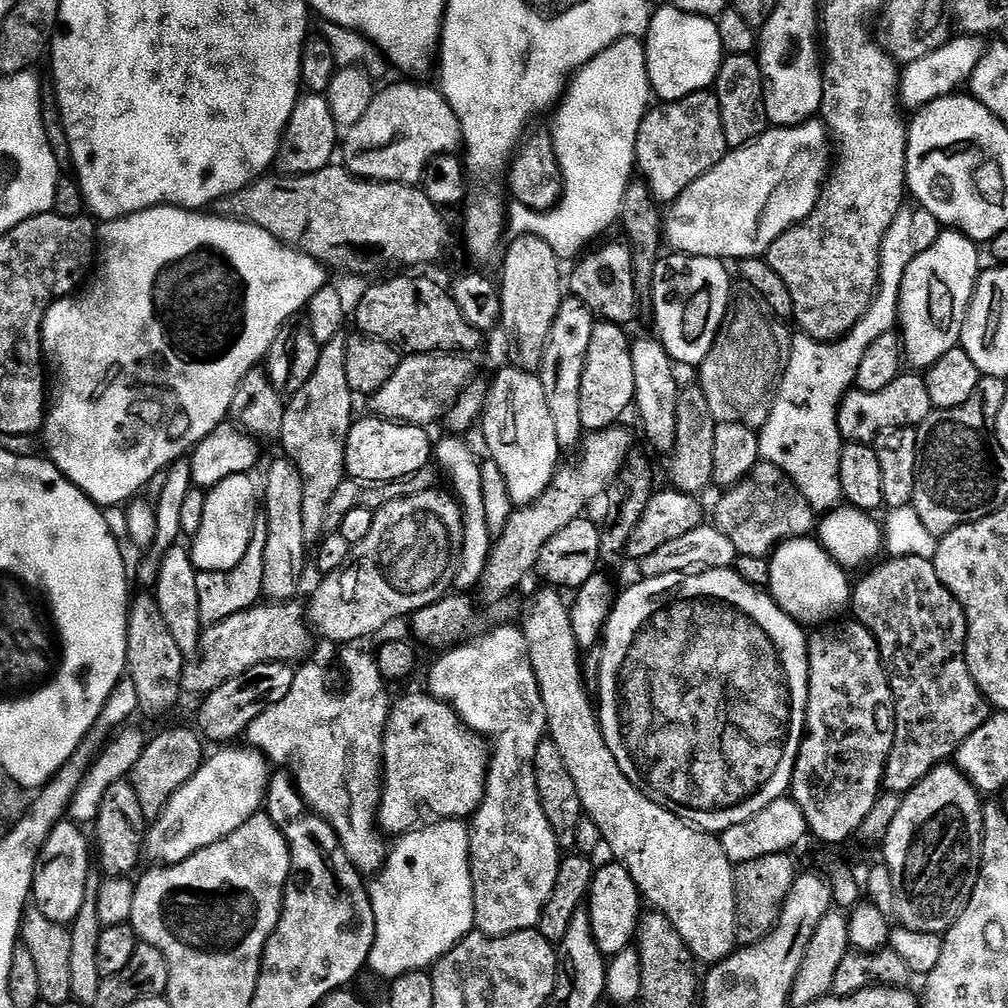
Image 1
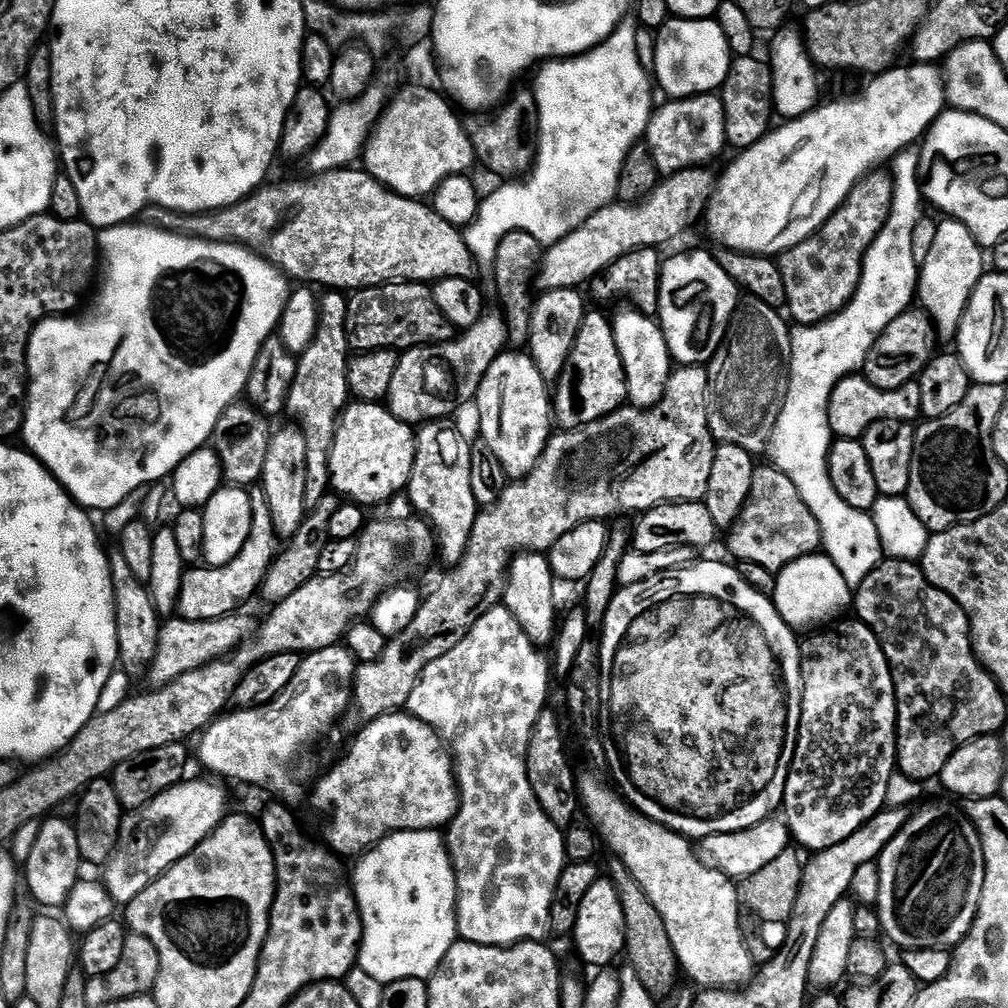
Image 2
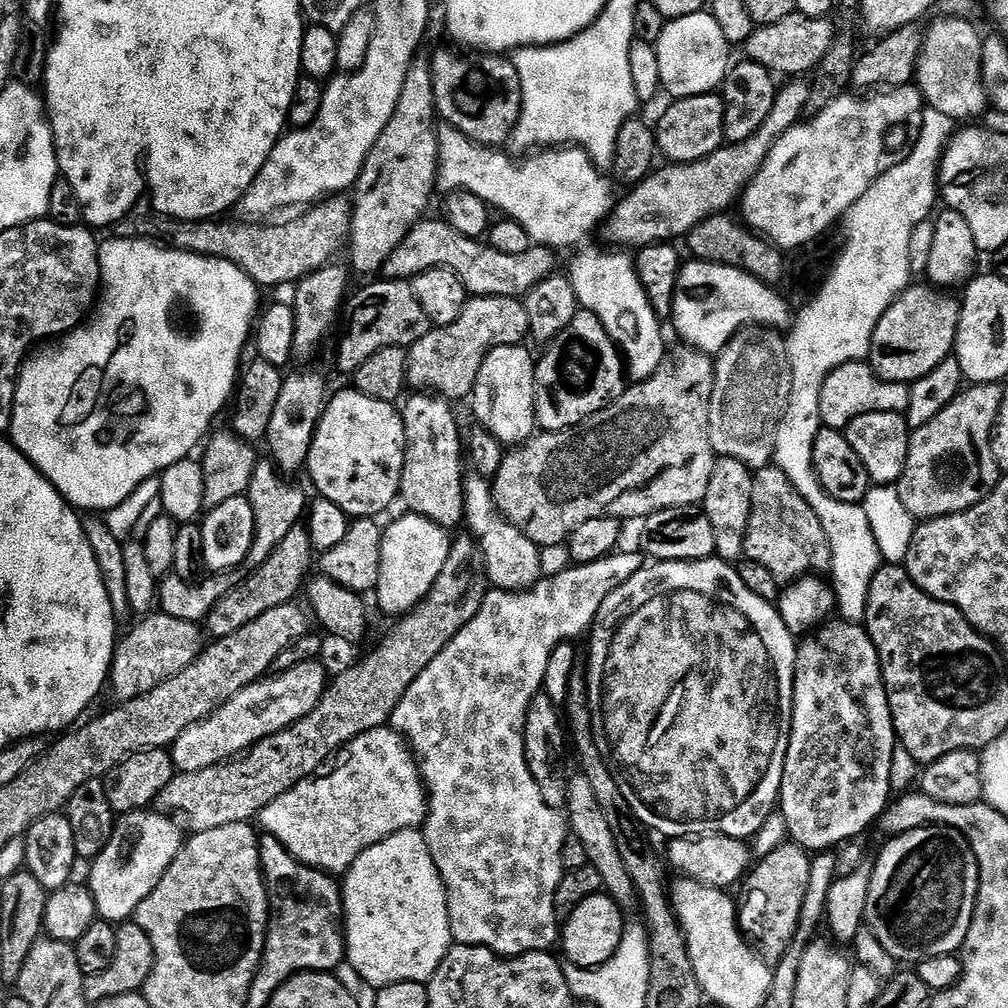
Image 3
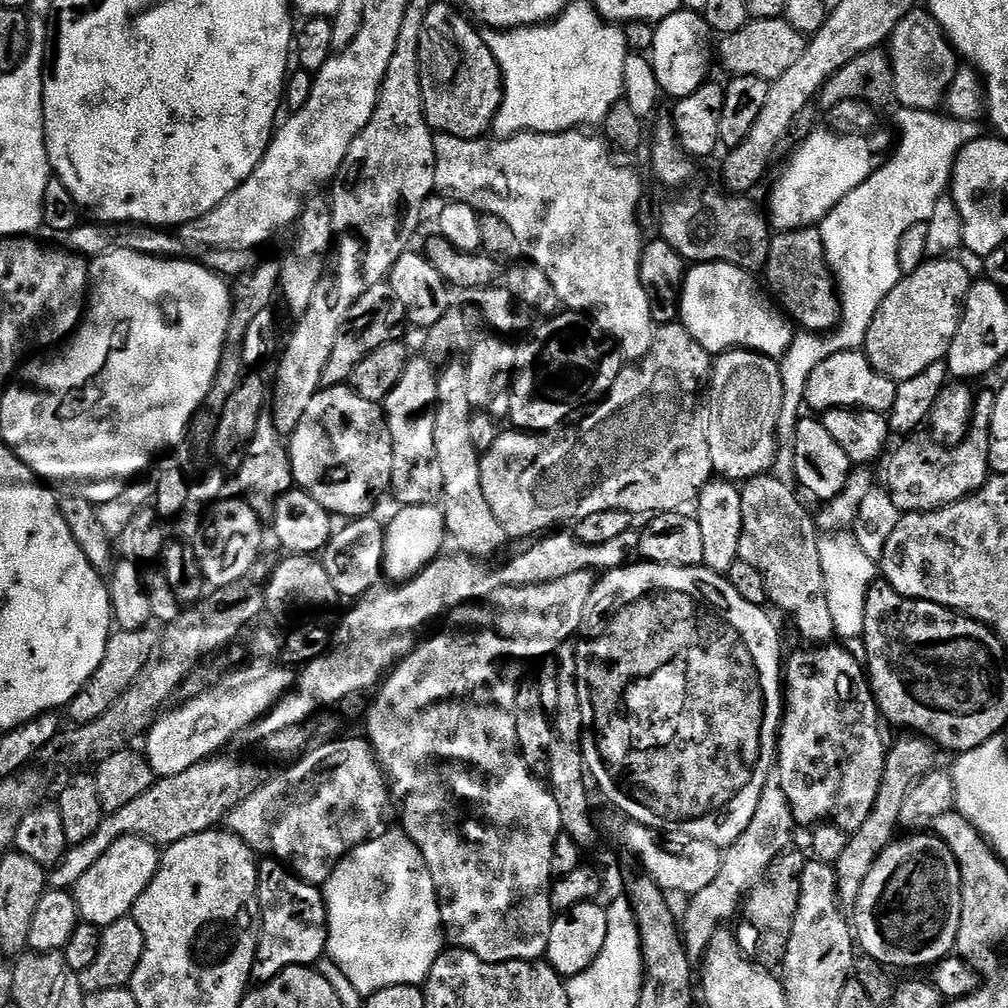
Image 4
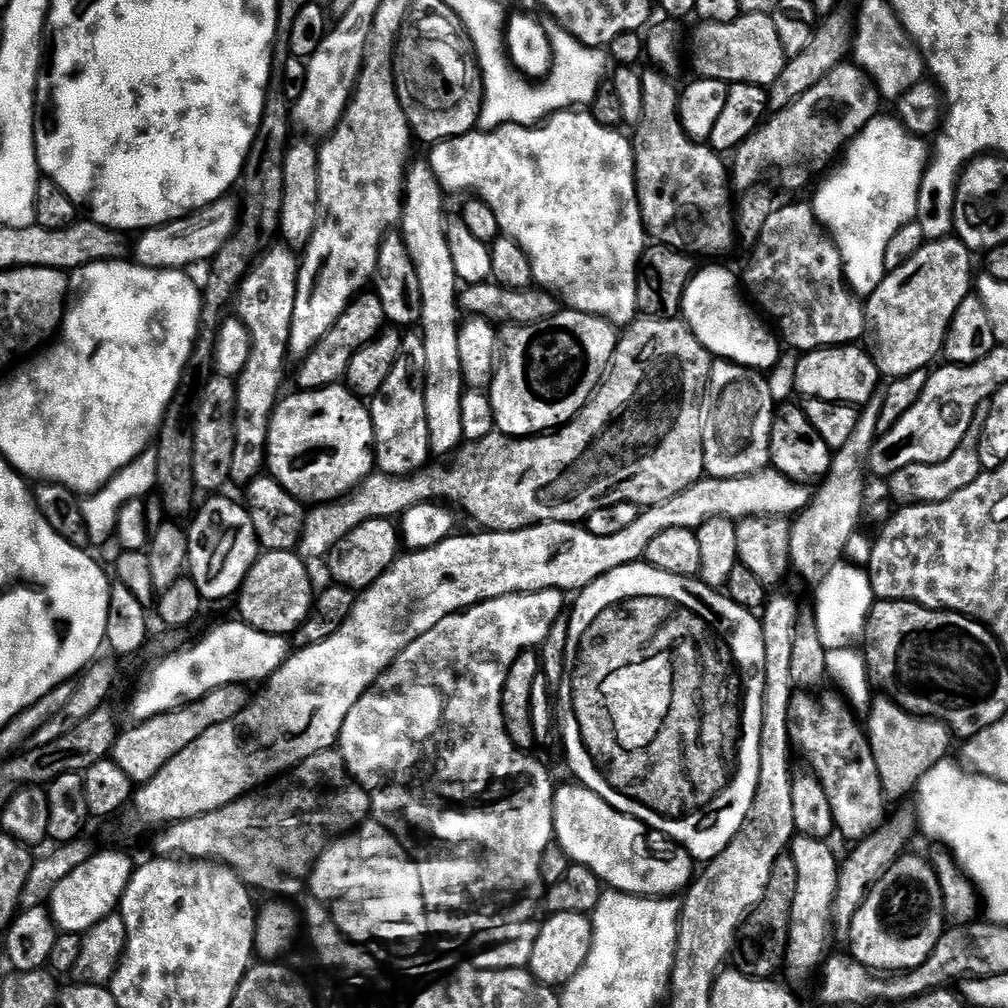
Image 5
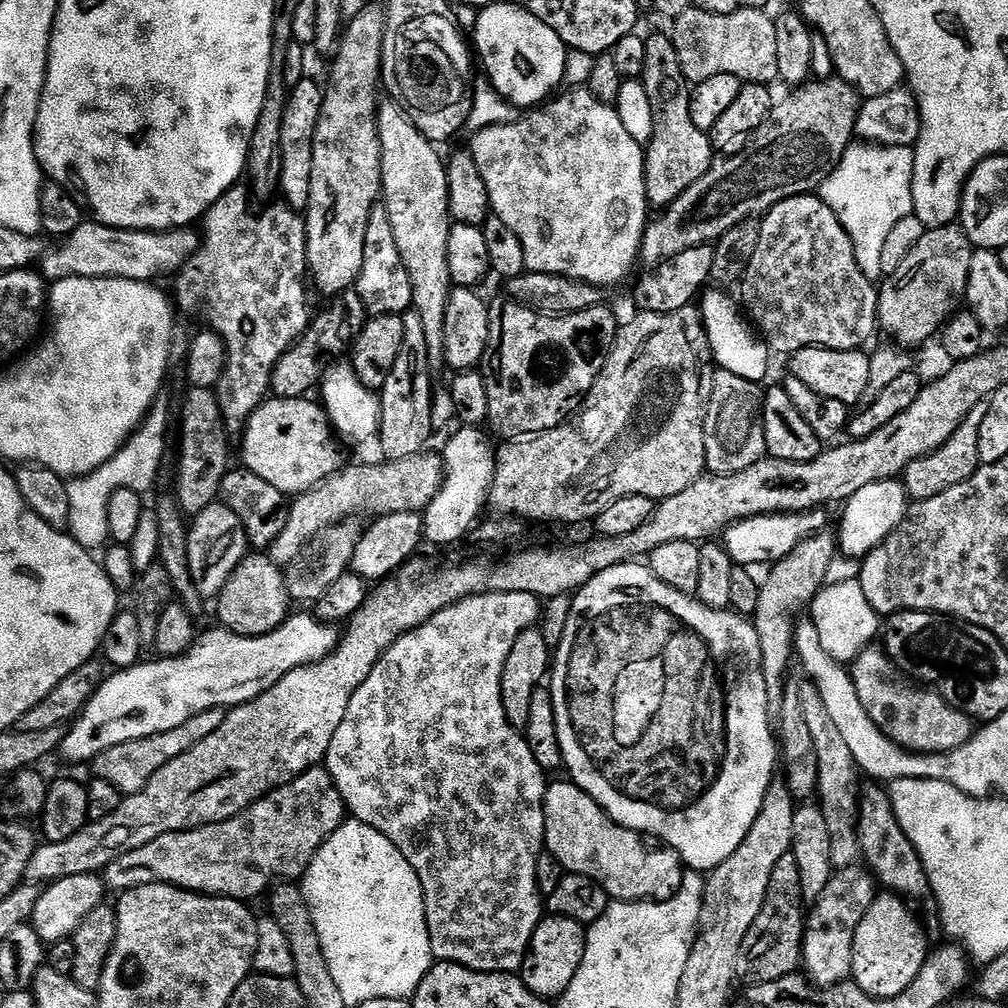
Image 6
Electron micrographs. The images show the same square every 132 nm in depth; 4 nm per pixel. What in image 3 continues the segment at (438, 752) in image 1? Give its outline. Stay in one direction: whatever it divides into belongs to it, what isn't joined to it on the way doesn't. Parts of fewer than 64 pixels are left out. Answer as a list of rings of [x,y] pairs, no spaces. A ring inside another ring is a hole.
[[[391,726],[375,728],[366,734],[354,737],[350,743],[344,745],[335,764],[336,769],[334,769],[329,776],[320,774],[317,775],[315,779],[309,778],[303,780],[295,784],[290,790],[286,790],[286,794],[274,798],[274,802],[270,802],[270,806],[266,806],[260,812],[258,824],[261,829],[264,827],[263,831],[265,833],[278,838],[278,840],[282,842],[282,846],[286,846],[286,850],[290,855],[294,858],[298,858],[304,864],[309,864],[311,868],[320,868],[329,874],[344,874],[347,873],[348,869],[352,867],[353,862],[355,862],[362,853],[366,850],[370,850],[370,846],[381,844],[386,838],[390,838],[394,834],[398,834],[407,828],[419,829],[428,816],[428,793],[424,787],[424,780],[420,776],[420,765],[412,749],[408,747],[408,742],[404,739],[403,735]]]

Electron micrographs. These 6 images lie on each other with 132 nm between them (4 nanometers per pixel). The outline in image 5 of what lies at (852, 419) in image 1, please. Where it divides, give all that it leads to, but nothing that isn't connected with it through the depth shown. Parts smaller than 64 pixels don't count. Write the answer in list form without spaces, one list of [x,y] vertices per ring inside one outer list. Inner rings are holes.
[[[856,344],[839,348],[819,348],[805,352],[796,364],[796,388],[804,398],[822,398],[826,402],[863,406],[877,395],[882,373],[871,351],[863,352]]]

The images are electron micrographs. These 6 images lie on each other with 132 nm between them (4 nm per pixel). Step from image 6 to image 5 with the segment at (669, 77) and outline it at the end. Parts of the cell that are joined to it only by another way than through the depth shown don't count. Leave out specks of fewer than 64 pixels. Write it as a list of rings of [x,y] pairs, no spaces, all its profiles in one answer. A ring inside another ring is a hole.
[[[652,70],[656,72],[643,73],[644,80],[644,97],[647,100],[647,107],[650,109],[650,119],[647,121],[646,127],[648,129],[644,132],[644,137],[641,138],[640,144],[638,140],[637,149],[637,179],[640,185],[640,205],[644,211],[644,222],[645,225],[653,237],[656,236],[661,245],[667,246],[669,248],[676,249],[677,252],[687,252],[689,254],[695,254],[697,257],[700,256],[720,256],[723,252],[728,252],[737,243],[737,217],[734,215],[734,202],[732,206],[732,198],[734,198],[733,193],[730,191],[730,168],[729,165],[724,160],[725,157],[711,148],[707,143],[701,142],[699,140],[692,140],[688,137],[686,130],[684,129],[684,124],[680,121],[680,99],[682,97],[681,89],[675,88],[670,81],[667,80],[665,73],[660,70]]]

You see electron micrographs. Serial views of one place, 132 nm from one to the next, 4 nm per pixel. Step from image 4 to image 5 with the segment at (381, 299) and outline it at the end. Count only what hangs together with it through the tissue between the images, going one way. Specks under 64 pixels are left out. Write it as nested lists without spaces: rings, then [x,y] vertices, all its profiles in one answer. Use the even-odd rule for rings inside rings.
[[[368,290],[356,297],[347,310],[338,318],[336,325],[331,328],[318,343],[303,357],[300,364],[300,373],[296,380],[301,389],[313,392],[319,388],[328,388],[332,384],[341,383],[348,375],[348,363],[362,346],[375,340],[386,328],[386,310],[377,298],[375,291]]]

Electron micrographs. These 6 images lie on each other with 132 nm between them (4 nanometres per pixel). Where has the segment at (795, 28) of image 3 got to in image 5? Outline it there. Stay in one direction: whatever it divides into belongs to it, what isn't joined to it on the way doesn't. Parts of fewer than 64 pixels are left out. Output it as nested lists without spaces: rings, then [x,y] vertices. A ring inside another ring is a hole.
[[[766,12],[741,14],[734,22],[704,22],[692,36],[695,75],[705,80],[724,80],[728,85],[772,86],[784,72],[786,57],[775,19]]]

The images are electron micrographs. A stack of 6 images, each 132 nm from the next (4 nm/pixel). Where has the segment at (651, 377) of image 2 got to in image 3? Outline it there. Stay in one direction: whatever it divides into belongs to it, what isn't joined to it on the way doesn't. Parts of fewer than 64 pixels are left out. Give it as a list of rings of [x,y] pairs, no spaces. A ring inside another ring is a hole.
[[[619,251],[584,252],[572,264],[570,279],[577,305],[585,312],[593,312],[610,334],[626,361],[626,372],[633,381],[650,378],[664,361],[664,336],[660,333],[661,317],[648,301],[646,290],[636,273],[631,255],[619,256]]]

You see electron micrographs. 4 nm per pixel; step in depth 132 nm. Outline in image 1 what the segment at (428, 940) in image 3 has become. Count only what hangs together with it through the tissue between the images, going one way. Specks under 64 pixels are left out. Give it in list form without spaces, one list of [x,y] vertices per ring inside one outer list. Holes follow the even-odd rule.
[[[437,819],[435,822],[425,823],[423,826],[417,826],[410,832],[405,832],[399,837],[400,840],[395,845],[391,845],[388,859],[384,862],[384,867],[371,877],[372,884],[367,885],[368,897],[374,910],[374,922],[376,923],[376,941],[368,955],[367,967],[373,968],[380,976],[385,976],[388,982],[407,972],[418,972],[428,970],[435,965],[448,953],[455,944],[460,943],[469,932],[476,928],[476,903],[474,902],[474,882],[472,881],[472,855],[470,854],[470,838],[472,837],[469,825],[463,819],[445,820]]]

